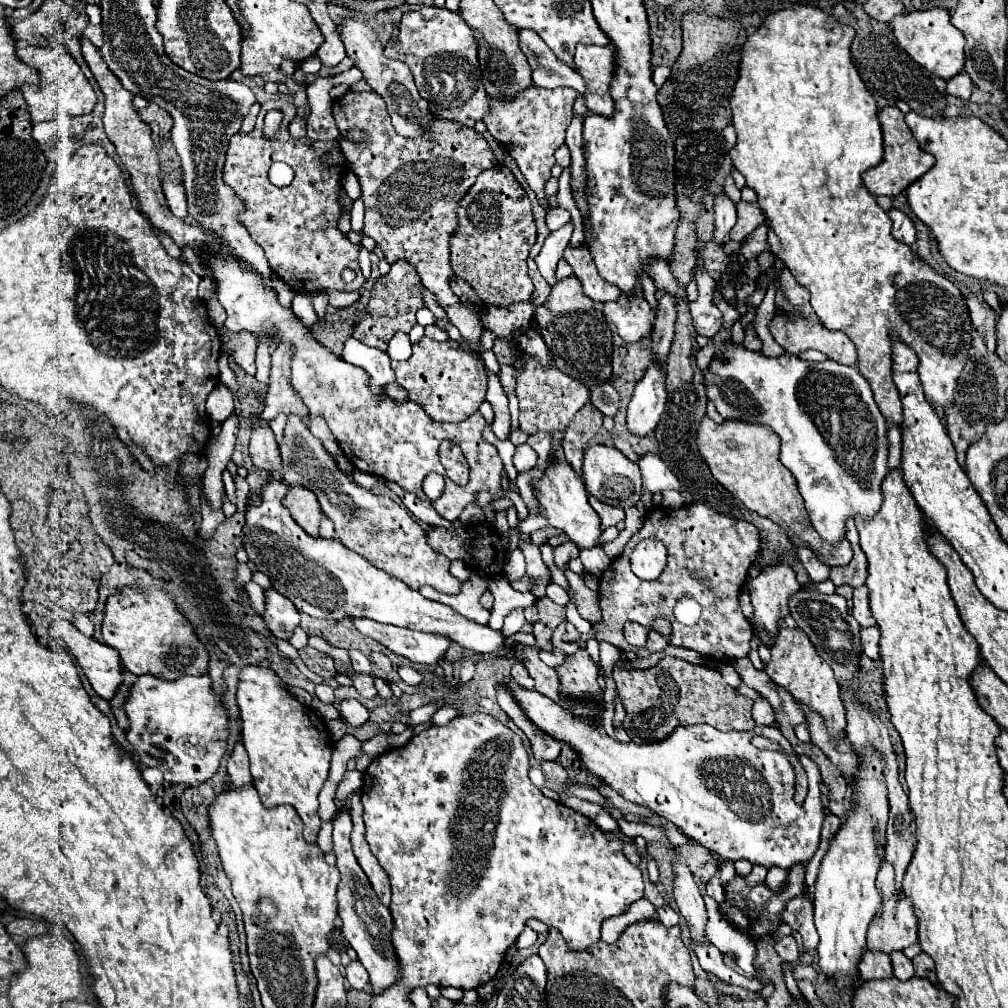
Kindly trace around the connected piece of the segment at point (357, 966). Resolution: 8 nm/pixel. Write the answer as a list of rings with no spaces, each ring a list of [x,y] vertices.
[[[351,961],[351,963],[347,965],[345,977],[347,977],[347,981],[349,981],[349,985],[351,985],[353,989],[359,989],[359,991],[369,989],[367,971],[365,971],[365,967],[363,967],[359,961]]]

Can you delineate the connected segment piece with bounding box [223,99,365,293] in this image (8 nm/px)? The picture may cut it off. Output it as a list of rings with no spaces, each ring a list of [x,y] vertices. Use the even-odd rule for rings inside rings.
[[[275,99],[275,101],[265,101],[261,105],[261,111],[257,115],[255,129],[251,133],[235,133],[231,137],[229,149],[227,149],[227,159],[225,159],[225,169],[223,169],[223,179],[235,189],[235,193],[245,201],[247,211],[243,213],[241,221],[247,227],[251,239],[265,251],[271,271],[281,277],[291,289],[297,293],[315,293],[315,291],[329,291],[329,289],[341,289],[341,291],[359,291],[365,283],[365,277],[359,267],[359,245],[353,245],[347,235],[343,235],[337,229],[337,221],[341,217],[341,203],[339,203],[339,193],[343,191],[343,175],[349,169],[349,163],[339,147],[339,139],[335,141],[311,141],[309,137],[303,139],[293,139],[289,135],[289,123],[295,117],[297,107],[291,101],[285,99]],[[271,109],[281,109],[285,113],[281,131],[277,133],[275,141],[267,141],[263,135],[263,117]],[[277,161],[287,163],[293,171],[293,183],[287,187],[275,187],[269,181],[269,167]],[[345,269],[355,271],[355,279],[351,283],[345,283],[341,273]]]

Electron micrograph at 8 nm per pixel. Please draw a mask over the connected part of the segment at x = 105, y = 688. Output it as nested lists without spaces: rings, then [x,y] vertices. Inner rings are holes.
[[[57,619],[57,621],[53,621],[51,625],[49,625],[49,633],[51,633],[51,637],[53,639],[57,639],[57,641],[63,641],[65,645],[67,645],[67,649],[71,651],[71,655],[77,659],[77,663],[81,665],[81,669],[83,669],[83,673],[85,673],[85,677],[89,679],[89,683],[91,683],[91,687],[95,689],[95,693],[99,695],[99,697],[103,697],[103,699],[111,699],[113,695],[115,695],[115,691],[117,691],[117,687],[121,685],[121,659],[119,659],[119,653],[113,649],[113,647],[109,647],[109,645],[105,645],[105,643],[99,643],[99,641],[95,641],[93,637],[87,637],[87,635],[83,635],[77,627],[73,627],[69,621],[65,621],[65,619]]]

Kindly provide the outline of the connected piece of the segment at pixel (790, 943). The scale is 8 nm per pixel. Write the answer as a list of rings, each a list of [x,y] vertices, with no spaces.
[[[781,937],[781,939],[775,939],[775,951],[779,953],[781,961],[789,961],[789,963],[795,963],[797,957],[799,957],[799,949],[797,949],[797,941],[795,937]]]

